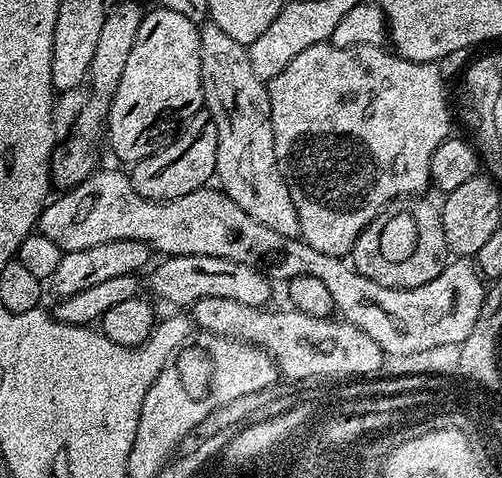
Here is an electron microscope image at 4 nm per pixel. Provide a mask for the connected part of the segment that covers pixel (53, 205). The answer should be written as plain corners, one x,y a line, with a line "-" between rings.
103,169
90,174
73,189
56,195
60,197
53,196
40,213
39,232
44,233
46,239
58,243
58,247
65,253
86,251
86,247
98,247
98,243
114,243
122,239
130,239
146,243
148,248
157,254
169,257
210,255
218,259
230,259
234,263
246,263
246,267
259,269
265,277
276,283
279,281
287,283
302,275
311,275
325,285
326,291
330,291
335,312
343,320
358,327
358,331
366,331
370,339
379,341
387,346
387,349
395,349
396,358
408,357
408,349
414,344
414,338
417,338
414,336
418,333
418,325
428,325
426,344
429,349
438,345
447,350
451,345
463,346
480,321
480,311
486,294
486,281
481,277
475,260
467,257
449,260
441,273
434,275
430,283
422,283
422,287
409,289
382,287
382,283
374,283
374,279
366,279
366,275
358,272
345,258
322,255
320,248
308,244
299,236
280,235
270,227
266,227
265,223
258,223
258,220
252,219
219,188
205,187
173,201
147,201
142,195
138,195
138,191
134,191
132,178
127,172
119,173
116,169

